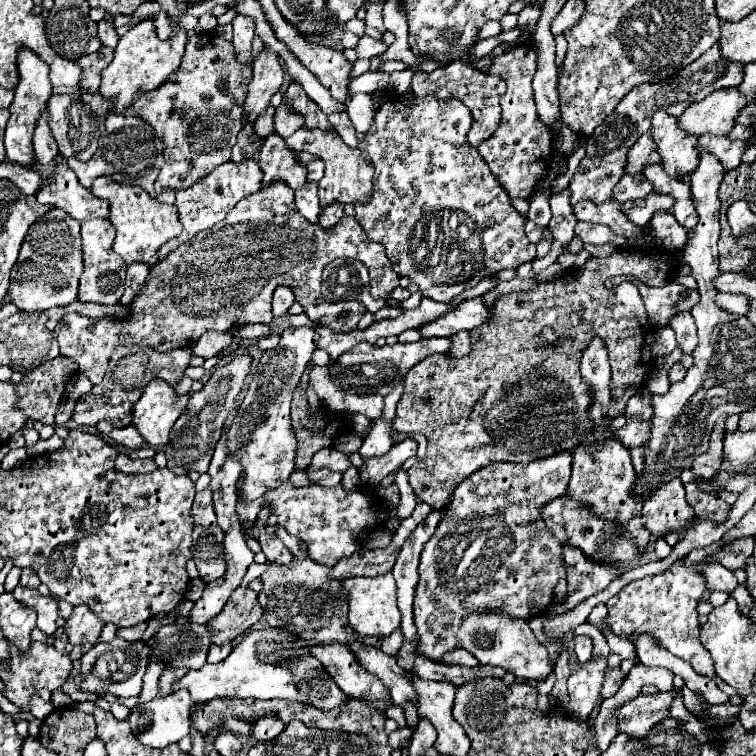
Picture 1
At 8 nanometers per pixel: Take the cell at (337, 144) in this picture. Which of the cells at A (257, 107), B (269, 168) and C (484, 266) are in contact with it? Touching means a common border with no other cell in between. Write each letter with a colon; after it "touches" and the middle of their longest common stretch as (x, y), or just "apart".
A: apart
B: touches (288, 147)
C: touches (372, 176)

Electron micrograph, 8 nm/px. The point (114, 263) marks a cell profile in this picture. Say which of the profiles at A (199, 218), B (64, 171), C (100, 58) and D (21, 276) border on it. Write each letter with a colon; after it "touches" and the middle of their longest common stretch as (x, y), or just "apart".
A: apart
B: touches (94, 218)
C: apart
D: touches (82, 261)

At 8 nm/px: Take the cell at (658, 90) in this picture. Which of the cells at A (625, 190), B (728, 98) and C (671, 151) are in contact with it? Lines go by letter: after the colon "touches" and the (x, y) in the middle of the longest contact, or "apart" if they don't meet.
A: touches (616, 183)
B: touches (706, 96)
C: touches (664, 111)

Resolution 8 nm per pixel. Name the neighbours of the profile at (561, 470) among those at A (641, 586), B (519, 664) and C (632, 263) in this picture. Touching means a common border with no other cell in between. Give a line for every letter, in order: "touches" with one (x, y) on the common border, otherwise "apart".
A: apart
B: touches (485, 611)
C: touches (503, 461)

